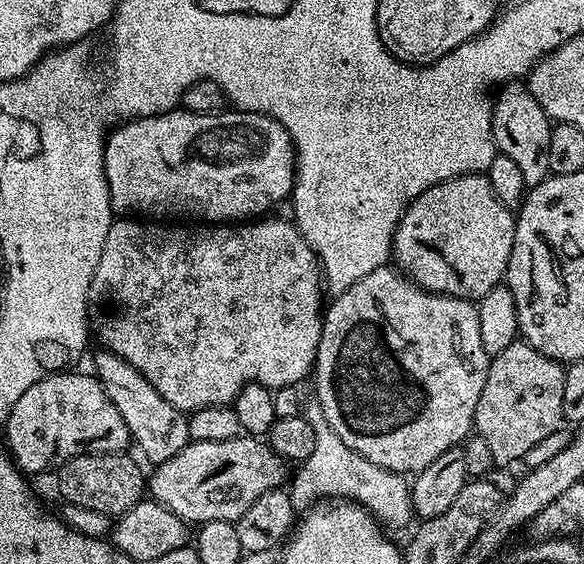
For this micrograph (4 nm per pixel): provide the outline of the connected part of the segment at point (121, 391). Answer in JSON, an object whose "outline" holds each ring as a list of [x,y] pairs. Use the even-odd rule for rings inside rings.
{"outline":[[[100,348],[98,352],[93,375],[105,387],[105,395],[109,395],[121,419],[125,419],[125,427],[129,427],[134,448],[143,452],[142,460],[151,461],[150,464],[156,466],[165,463],[165,459],[173,459],[173,455],[177,455],[177,451],[191,441],[188,414],[173,407],[173,403],[165,403],[157,387],[153,387],[153,383],[149,383],[149,379],[145,379],[145,375],[133,367],[133,363],[125,363],[125,359],[105,348]]]}

